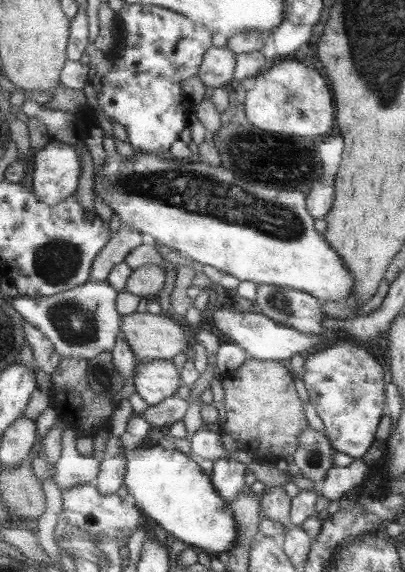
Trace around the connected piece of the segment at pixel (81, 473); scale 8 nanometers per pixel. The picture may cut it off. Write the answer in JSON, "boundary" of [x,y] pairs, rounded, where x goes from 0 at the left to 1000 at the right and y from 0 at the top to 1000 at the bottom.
{"boundary":[[[168,750],[158,755],[156,790],[138,808],[128,836],[153,858],[198,846],[235,844],[247,827],[247,811],[235,801],[190,790],[185,752]]]}

